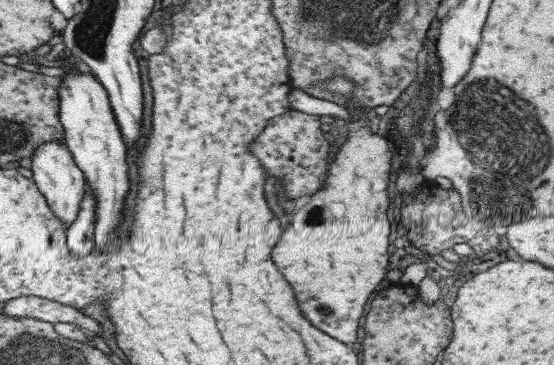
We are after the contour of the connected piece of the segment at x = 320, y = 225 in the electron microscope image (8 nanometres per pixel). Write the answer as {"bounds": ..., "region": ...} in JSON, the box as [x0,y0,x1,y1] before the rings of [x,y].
{"bounds":[270,105,391,346],"region":[[[356,105],[341,108],[346,120],[346,139],[330,161],[324,189],[310,195],[292,215],[270,257],[292,285],[300,313],[310,325],[349,346],[356,339],[358,319],[368,297],[388,270],[386,185],[391,153],[386,138],[370,130],[364,109]]]}

